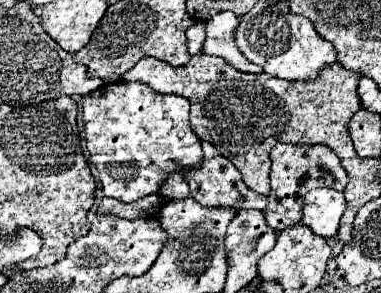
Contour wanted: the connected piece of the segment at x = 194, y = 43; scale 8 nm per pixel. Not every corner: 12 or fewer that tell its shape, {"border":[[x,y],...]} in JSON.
{"border":[[196,22],[188,28],[188,52],[200,54],[206,26]]}

